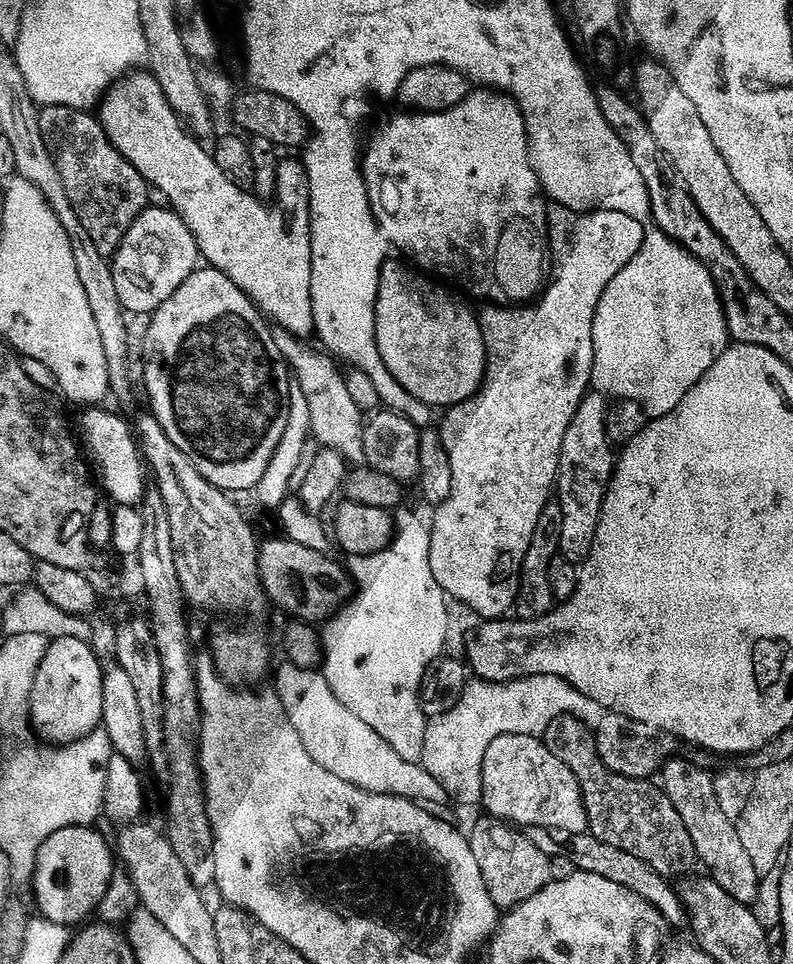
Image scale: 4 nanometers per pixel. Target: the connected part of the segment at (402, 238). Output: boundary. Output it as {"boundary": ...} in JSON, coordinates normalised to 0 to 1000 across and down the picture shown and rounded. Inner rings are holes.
{"boundary":[[[605,89],[591,94],[589,102],[581,108],[565,112],[561,116],[509,114],[506,120],[497,121],[479,138],[474,137],[468,142],[465,151],[456,162],[456,173],[460,191],[464,194],[464,207],[469,212],[469,222],[474,225],[474,231],[478,232],[491,254],[496,258],[506,257],[516,266],[513,269],[526,279],[546,287],[559,288],[561,291],[571,290],[573,294],[581,295],[593,306],[602,307],[605,311],[617,311],[614,314],[620,317],[661,317],[682,306],[689,295],[686,269],[692,269],[694,266],[691,216],[686,213],[689,203],[683,198],[681,183],[671,166],[661,115],[644,98],[637,98],[632,92],[619,89]]]}

